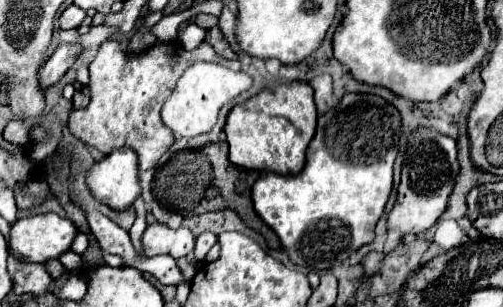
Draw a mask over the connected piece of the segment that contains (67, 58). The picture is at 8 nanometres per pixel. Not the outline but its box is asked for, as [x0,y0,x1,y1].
[39,43,81,89]

